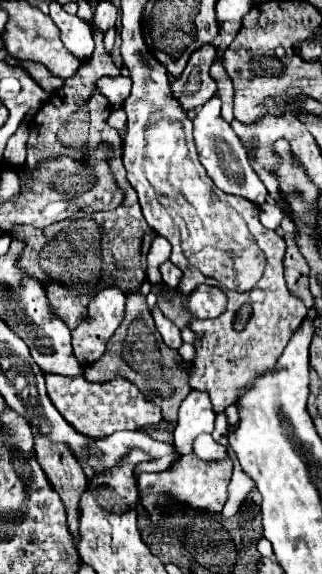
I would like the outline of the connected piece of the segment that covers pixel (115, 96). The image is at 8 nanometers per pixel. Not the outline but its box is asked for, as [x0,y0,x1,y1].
[97,76,131,108]

